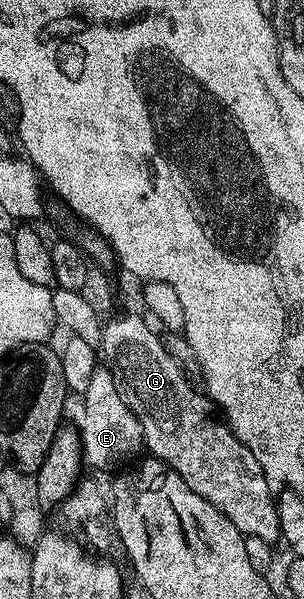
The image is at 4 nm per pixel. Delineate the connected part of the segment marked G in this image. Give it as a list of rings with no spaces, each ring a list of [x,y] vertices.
[[[141,313],[122,314],[103,325],[100,358],[117,379],[126,406],[140,422],[145,449],[153,457],[167,462],[181,476],[184,484],[196,492],[196,496],[204,496],[208,504],[224,512],[224,516],[236,524],[243,536],[260,536],[260,540],[277,543],[280,531],[276,494],[264,476],[256,456],[252,456],[249,448],[235,436],[213,400],[186,379],[186,374],[182,371],[185,369],[164,350],[159,335],[148,332],[148,324],[144,324]]]

